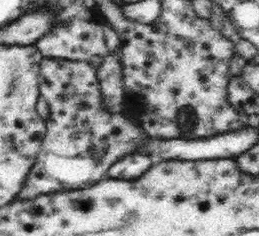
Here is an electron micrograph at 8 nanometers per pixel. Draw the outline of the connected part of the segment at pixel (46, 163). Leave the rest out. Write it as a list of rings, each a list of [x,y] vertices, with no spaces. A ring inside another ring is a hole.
[[[43,57],[39,64],[38,90],[49,104],[49,117],[46,121],[46,134],[33,167],[29,170],[23,189],[16,195],[19,198],[34,198],[39,194],[65,191],[74,188],[86,188],[100,179],[108,177],[108,169],[121,157],[141,152],[149,145],[151,137],[143,127],[127,118],[123,113],[112,113],[105,108],[101,80],[97,76],[97,67],[83,61],[69,61]]]

